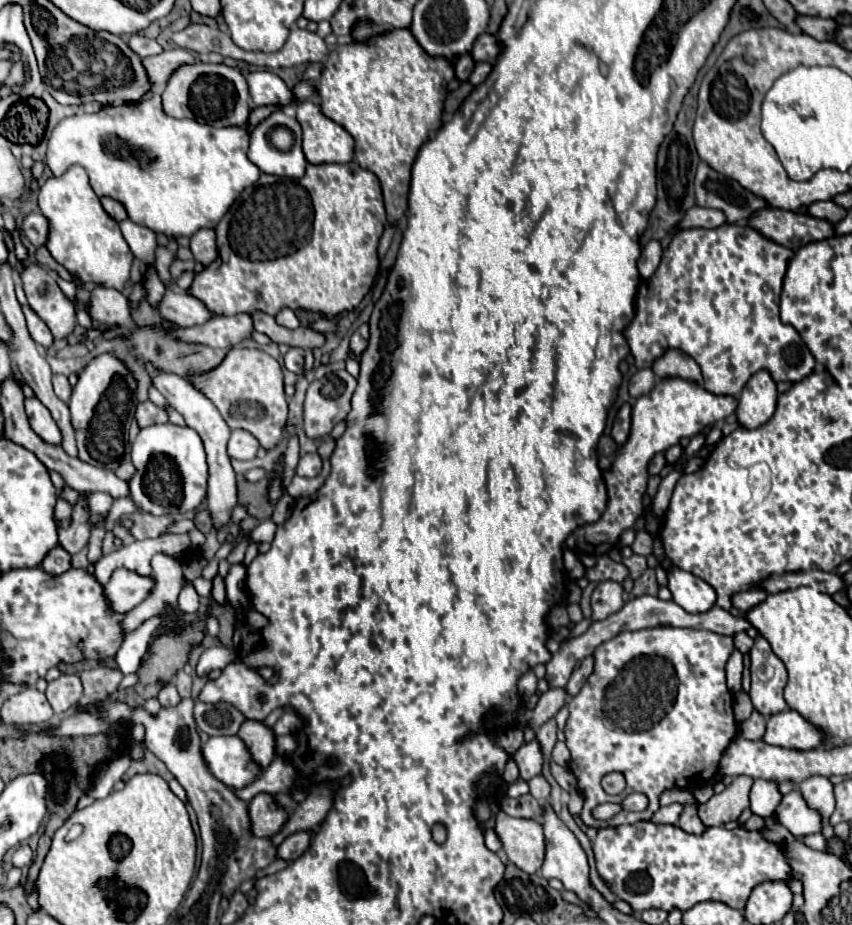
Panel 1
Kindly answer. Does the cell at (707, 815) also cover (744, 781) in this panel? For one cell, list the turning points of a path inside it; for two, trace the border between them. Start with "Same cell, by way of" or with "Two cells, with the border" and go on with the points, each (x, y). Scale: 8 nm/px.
Same cell, by way of (728, 800)

